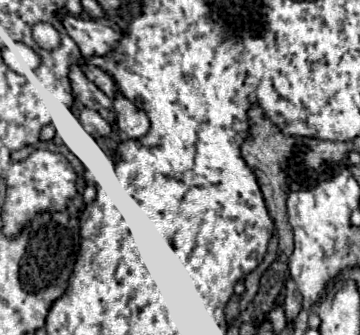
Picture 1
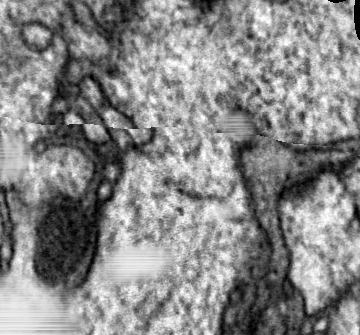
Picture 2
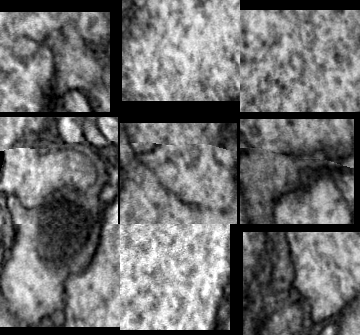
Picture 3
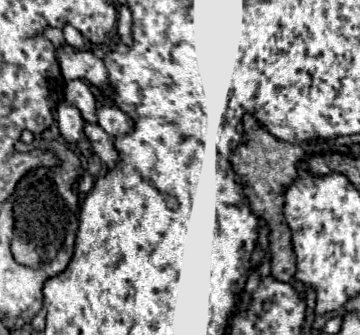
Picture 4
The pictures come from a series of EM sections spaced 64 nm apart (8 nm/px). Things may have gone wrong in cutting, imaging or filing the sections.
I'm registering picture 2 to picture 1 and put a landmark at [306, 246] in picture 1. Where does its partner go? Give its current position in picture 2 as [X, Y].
[305, 255]

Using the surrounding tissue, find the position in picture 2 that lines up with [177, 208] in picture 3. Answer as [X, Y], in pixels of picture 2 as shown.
[176, 197]

